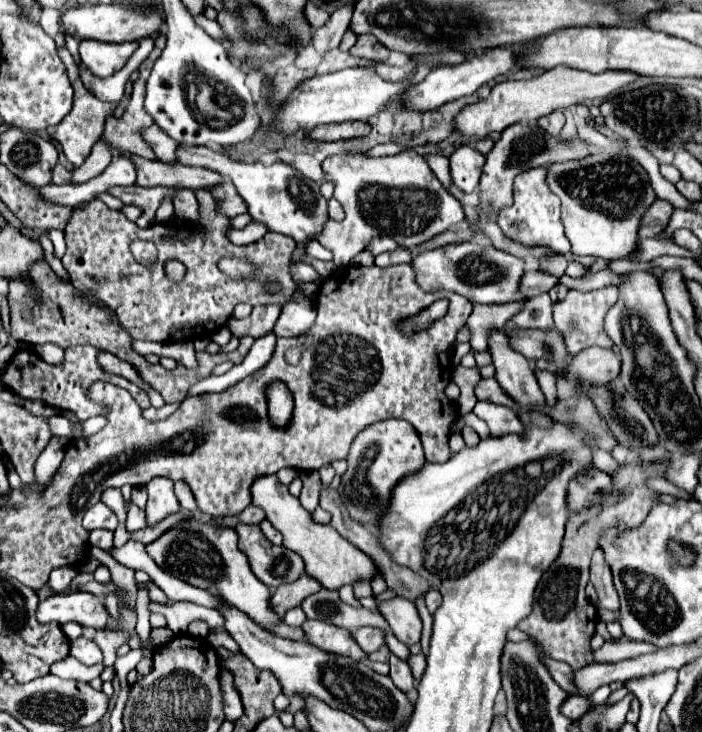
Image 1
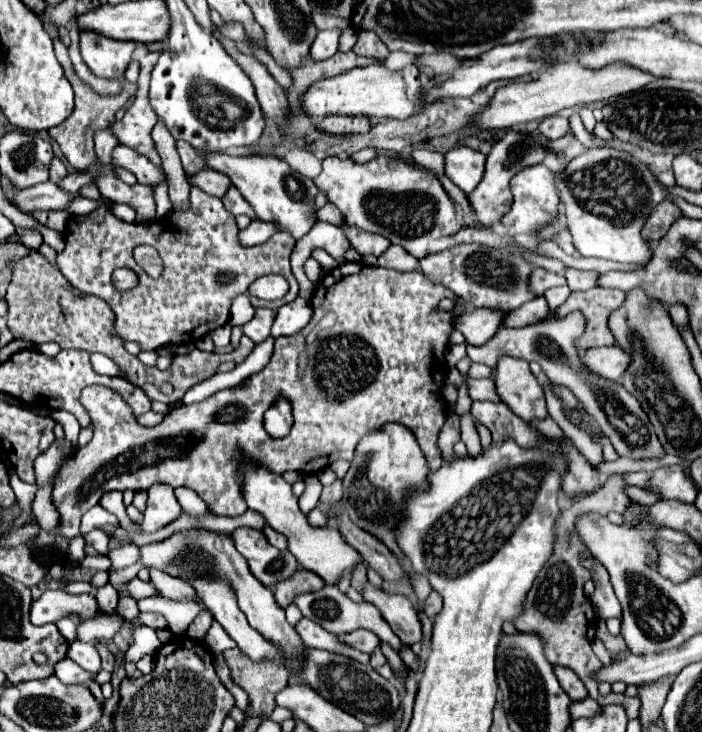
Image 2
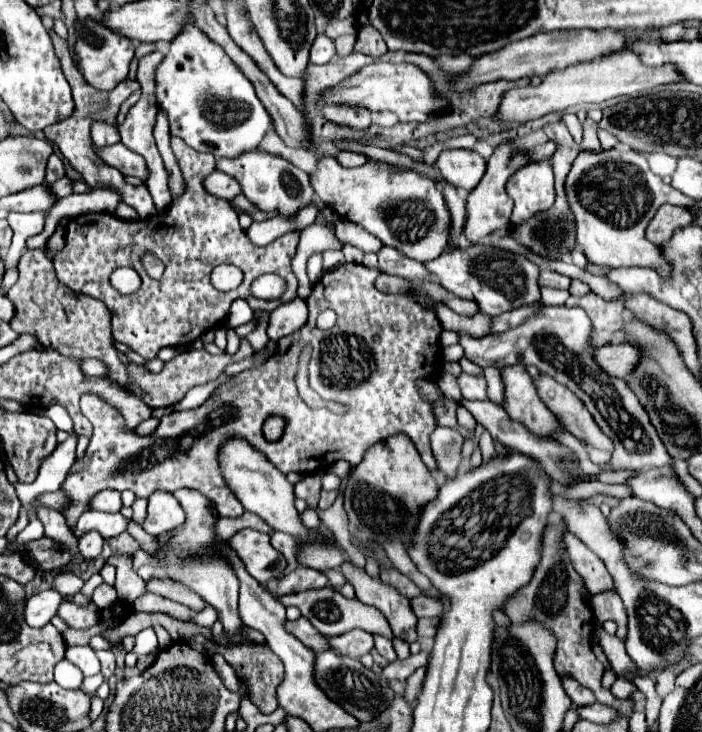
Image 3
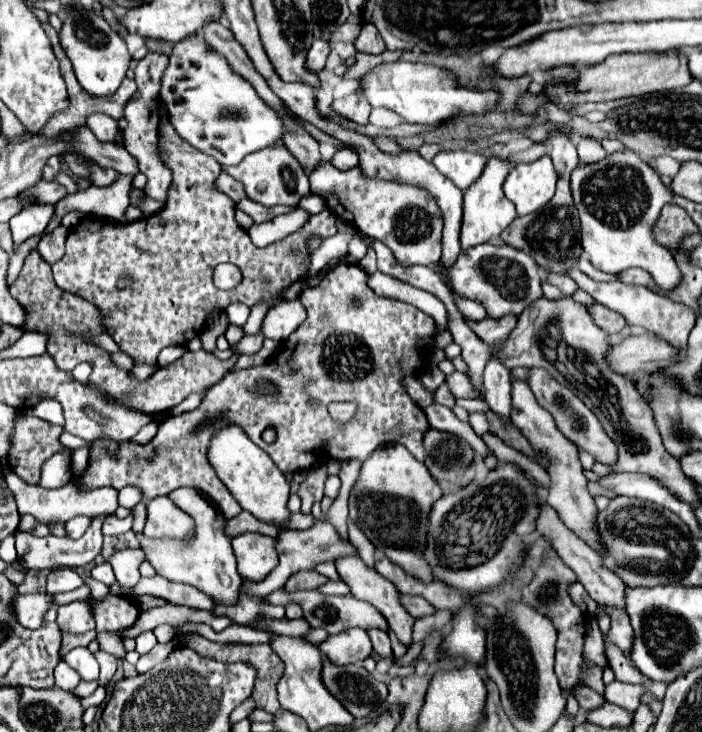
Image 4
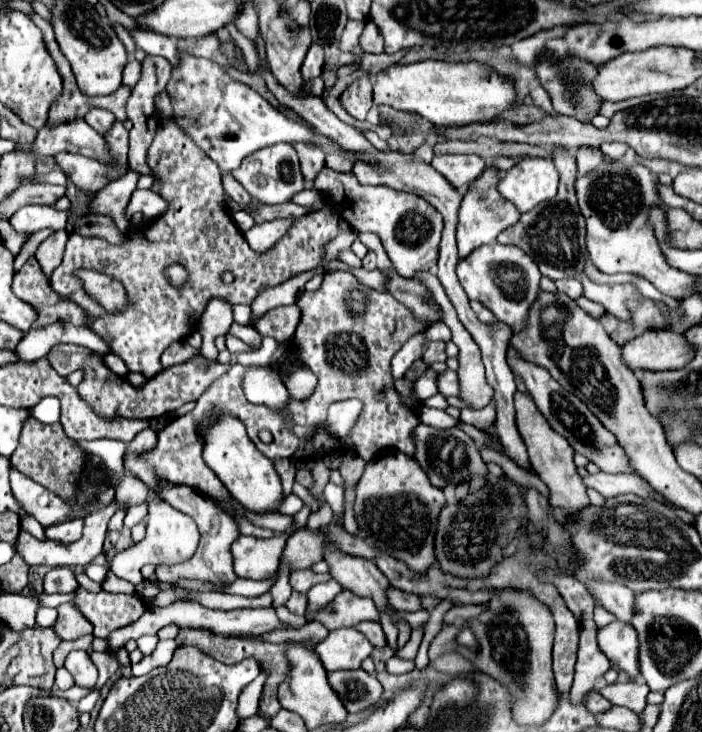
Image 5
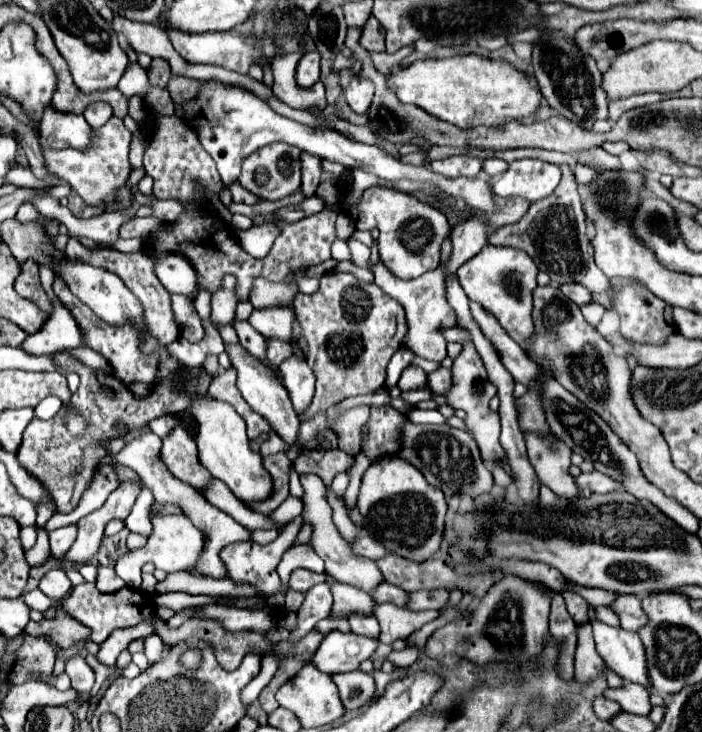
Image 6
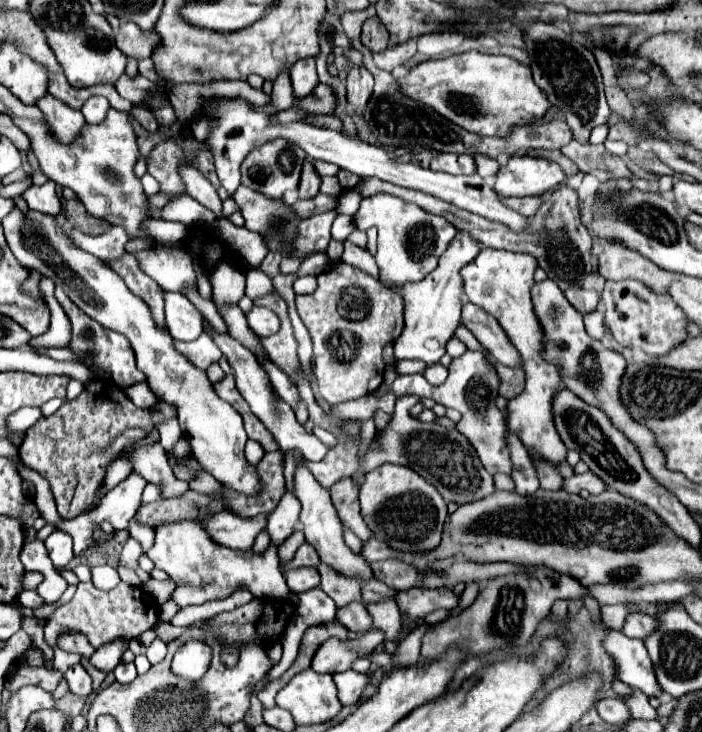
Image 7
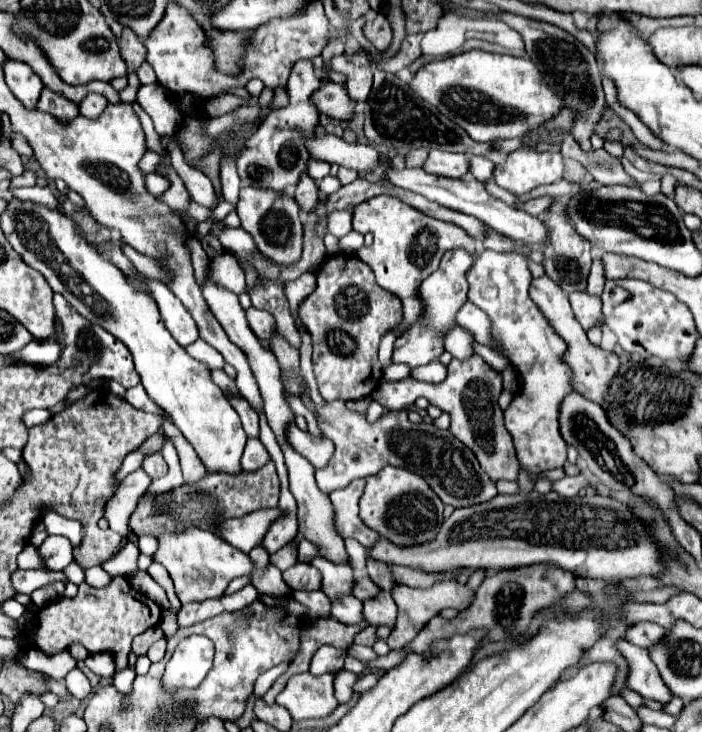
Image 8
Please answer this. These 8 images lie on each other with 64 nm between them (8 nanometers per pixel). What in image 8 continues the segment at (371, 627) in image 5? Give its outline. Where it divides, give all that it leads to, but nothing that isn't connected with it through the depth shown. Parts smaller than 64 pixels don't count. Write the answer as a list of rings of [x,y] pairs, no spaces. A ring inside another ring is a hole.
[[[344,596],[340,600],[332,602],[332,618],[336,618],[342,624],[360,624],[364,620],[362,614],[362,602],[354,596]]]

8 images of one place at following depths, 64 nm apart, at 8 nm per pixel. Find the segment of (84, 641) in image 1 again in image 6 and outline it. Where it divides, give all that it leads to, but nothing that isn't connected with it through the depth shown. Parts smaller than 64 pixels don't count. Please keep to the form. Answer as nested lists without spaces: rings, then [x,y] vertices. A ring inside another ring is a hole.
[[[72,656],[66,662],[66,674],[72,680],[72,688],[78,690],[80,694],[88,694],[94,686],[94,670],[86,664],[86,660],[82,656]]]

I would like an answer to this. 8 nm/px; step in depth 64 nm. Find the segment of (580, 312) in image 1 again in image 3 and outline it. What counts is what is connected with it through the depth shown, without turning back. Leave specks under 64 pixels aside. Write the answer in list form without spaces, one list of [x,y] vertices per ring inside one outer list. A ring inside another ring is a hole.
[[[590,292],[586,296],[570,296],[566,306],[580,306],[592,320],[592,340],[590,348],[606,346],[612,342],[614,332],[622,326],[622,312],[624,312],[624,298],[618,300],[604,300],[598,294]]]

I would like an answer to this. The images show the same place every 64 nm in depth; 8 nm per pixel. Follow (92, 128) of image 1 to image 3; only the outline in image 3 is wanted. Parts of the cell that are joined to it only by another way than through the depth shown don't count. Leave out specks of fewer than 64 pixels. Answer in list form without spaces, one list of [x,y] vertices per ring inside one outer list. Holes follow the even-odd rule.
[[[50,32],[50,38],[52,38],[52,44],[54,44],[56,56],[58,56],[60,62],[62,62],[62,72],[64,72],[66,80],[68,80],[70,86],[72,86],[72,96],[74,96],[76,108],[74,108],[72,116],[68,116],[66,120],[44,128],[46,138],[58,144],[60,152],[64,154],[64,158],[72,164],[72,168],[76,168],[76,170],[82,174],[82,178],[84,178],[84,182],[86,182],[88,186],[92,186],[92,188],[110,188],[110,190],[116,190],[116,192],[120,194],[122,202],[128,204],[128,206],[132,206],[132,208],[138,212],[138,218],[140,218],[140,220],[146,220],[148,216],[154,216],[154,214],[156,214],[156,208],[154,208],[154,204],[152,204],[152,196],[148,196],[148,188],[146,188],[144,184],[140,184],[140,186],[130,186],[130,184],[122,178],[122,174],[120,174],[116,168],[104,164],[104,162],[98,158],[98,154],[94,152],[94,148],[92,148],[92,138],[90,138],[90,128],[92,128],[92,124],[94,124],[96,120],[104,120],[106,124],[116,124],[116,114],[118,114],[122,102],[124,102],[130,94],[134,94],[134,92],[140,88],[140,84],[138,84],[136,80],[128,80],[128,78],[126,78],[126,80],[122,80],[112,92],[94,90],[94,88],[84,80],[84,76],[80,74],[80,70],[74,66],[72,58],[70,58],[70,54],[68,54],[66,40],[62,40],[56,32]]]

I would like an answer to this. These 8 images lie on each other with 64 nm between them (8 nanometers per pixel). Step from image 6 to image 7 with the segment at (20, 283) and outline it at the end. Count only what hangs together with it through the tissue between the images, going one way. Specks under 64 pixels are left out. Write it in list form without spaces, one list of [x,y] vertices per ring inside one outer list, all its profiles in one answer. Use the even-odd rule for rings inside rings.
[[[30,270],[28,280],[24,280],[24,284],[22,284],[24,292],[28,292],[32,298],[40,298],[40,294],[42,294],[40,286],[38,286],[38,280],[40,280],[40,274],[36,270]]]

